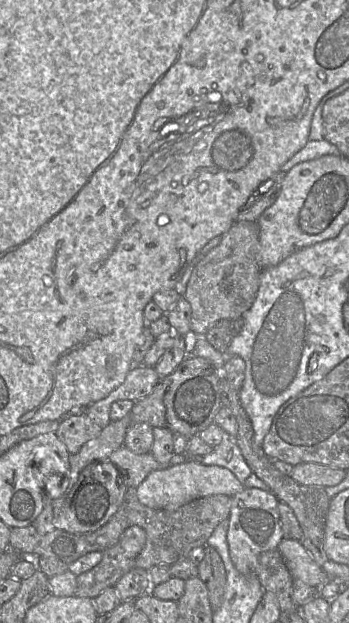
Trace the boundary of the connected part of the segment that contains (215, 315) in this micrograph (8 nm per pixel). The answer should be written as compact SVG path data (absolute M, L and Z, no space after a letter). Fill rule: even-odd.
M236 221L231 228L221 235L220 243L212 248L203 259L193 267L188 278L184 297L190 303L192 314L191 331L205 334L219 320L236 320L253 304L260 285L262 273L260 266L259 225L257 221Z

